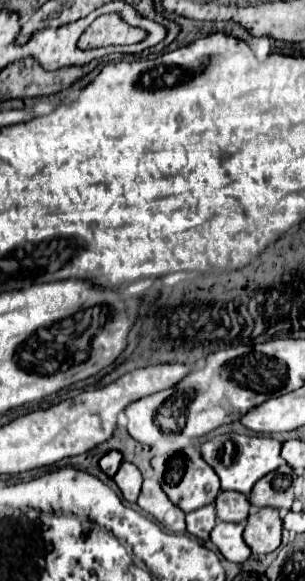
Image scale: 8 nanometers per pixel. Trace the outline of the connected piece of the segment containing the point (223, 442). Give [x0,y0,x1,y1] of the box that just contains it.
[201,433,285,495]

